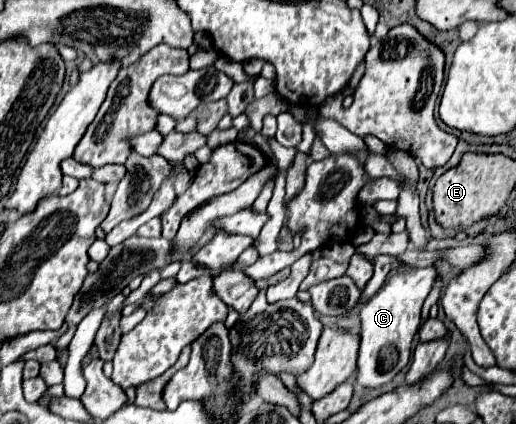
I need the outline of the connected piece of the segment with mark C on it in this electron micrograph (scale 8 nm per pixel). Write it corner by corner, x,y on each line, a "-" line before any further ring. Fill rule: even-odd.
436,267
416,269
412,273
408,273
408,271
398,273
398,275
390,277
390,281
370,301
366,301
362,305
362,309
360,309
362,343
360,343
360,357
358,357
358,371
356,371
358,385
362,385
366,389
382,387
384,383
392,381
396,377
396,373
408,365
410,351
412,351
412,339
420,325
420,309
432,289
436,273
438,273
-
390,347
396,349
396,361
382,363
386,359
382,355

